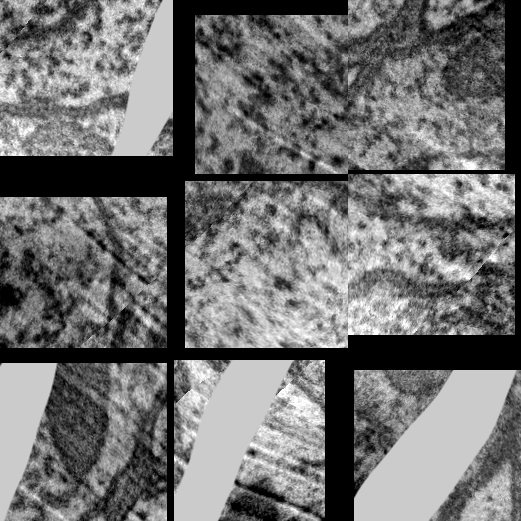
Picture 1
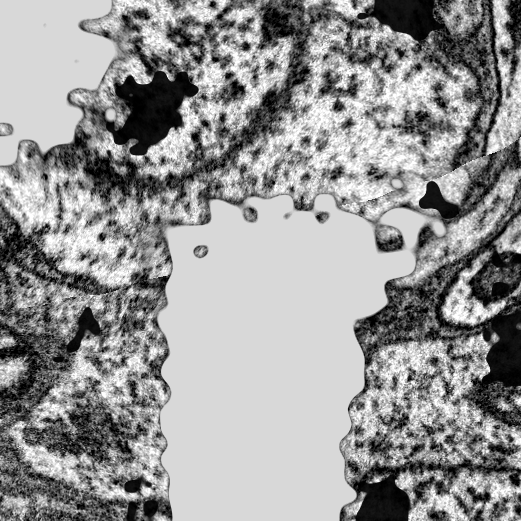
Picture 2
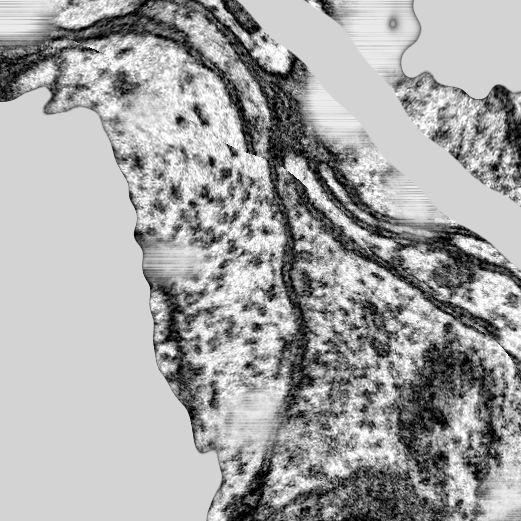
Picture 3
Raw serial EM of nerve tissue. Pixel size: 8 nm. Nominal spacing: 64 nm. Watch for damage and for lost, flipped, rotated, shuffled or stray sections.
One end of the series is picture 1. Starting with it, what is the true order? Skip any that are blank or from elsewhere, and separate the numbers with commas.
1, 3, 2

